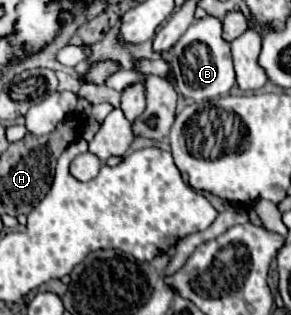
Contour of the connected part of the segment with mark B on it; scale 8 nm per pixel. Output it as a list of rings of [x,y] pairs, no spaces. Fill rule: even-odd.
[[[204,16],[200,20],[194,20],[194,24],[186,30],[186,34],[182,34],[182,38],[172,48],[170,64],[178,92],[196,102],[218,98],[236,84],[230,44],[222,38],[222,22],[216,16]]]

